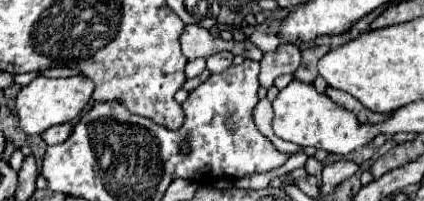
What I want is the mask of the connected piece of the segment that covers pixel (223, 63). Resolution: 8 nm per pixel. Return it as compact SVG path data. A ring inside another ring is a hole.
M219 52L217 56L209 56L207 60L207 70L213 74L213 72L223 72L231 66L231 60L233 60L233 54L231 52Z

